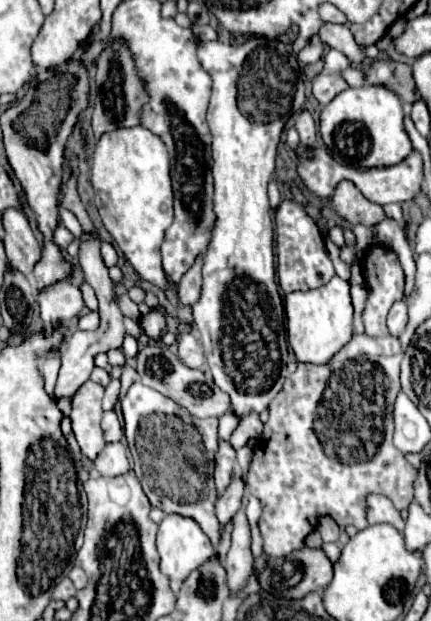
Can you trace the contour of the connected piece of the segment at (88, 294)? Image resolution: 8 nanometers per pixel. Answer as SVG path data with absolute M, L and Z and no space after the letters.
M84 281L84 283L80 285L80 291L82 291L82 297L84 297L84 303L86 303L92 311L96 311L96 309L98 309L98 301L96 301L94 289L90 289L90 285Z

